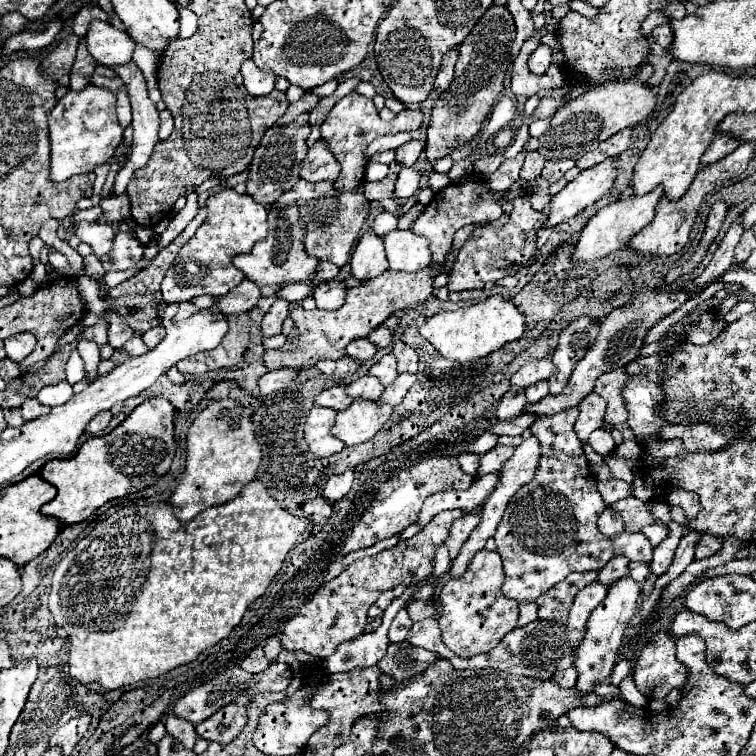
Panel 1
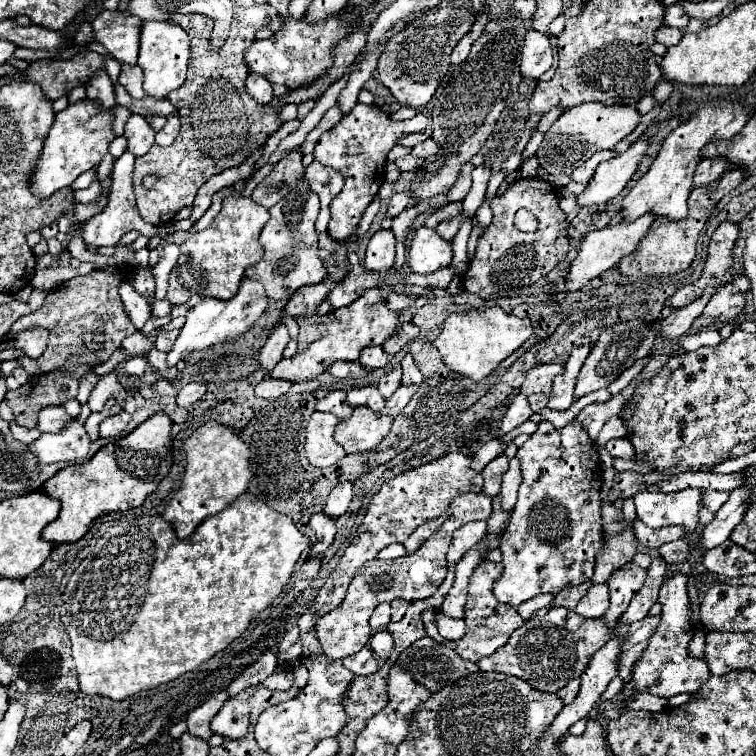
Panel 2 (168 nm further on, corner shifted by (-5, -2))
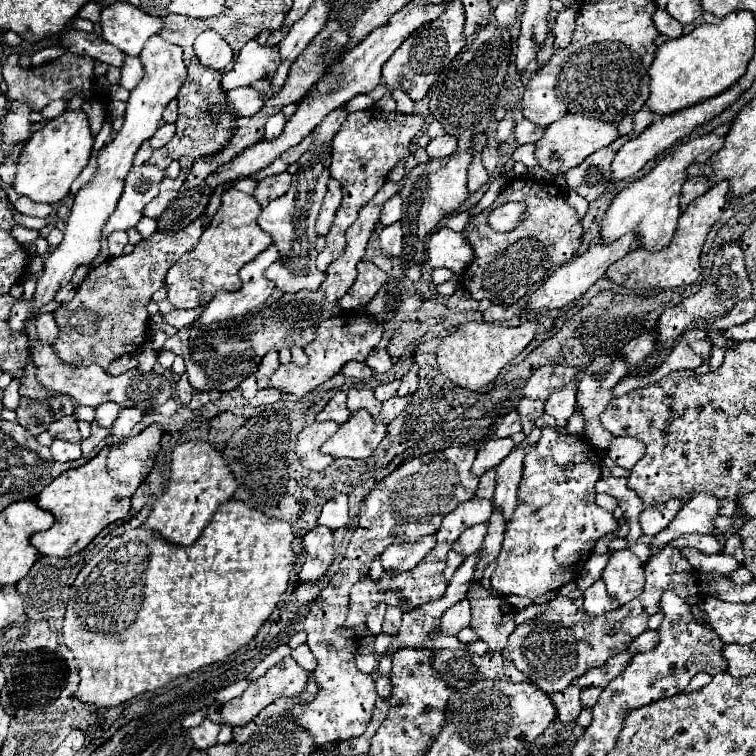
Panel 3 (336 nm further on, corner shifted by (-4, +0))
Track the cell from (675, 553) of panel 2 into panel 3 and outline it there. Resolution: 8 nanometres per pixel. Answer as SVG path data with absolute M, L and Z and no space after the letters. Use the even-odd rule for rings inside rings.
M683 548L681 550L683 558L697 570L697 572L721 572L721 574L731 574L733 570L739 568L739 562L733 560L727 554L703 554L697 552L695 548Z

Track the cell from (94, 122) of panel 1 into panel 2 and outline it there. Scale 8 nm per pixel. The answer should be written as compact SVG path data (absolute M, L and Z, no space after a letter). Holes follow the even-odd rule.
M88 98L76 104L70 104L68 108L58 112L44 140L38 164L34 166L32 176L30 176L32 194L38 198L48 198L58 190L68 188L82 172L96 168L102 156L108 152L110 142L114 140L112 120L114 118L110 110L102 110L98 102L88 100Z

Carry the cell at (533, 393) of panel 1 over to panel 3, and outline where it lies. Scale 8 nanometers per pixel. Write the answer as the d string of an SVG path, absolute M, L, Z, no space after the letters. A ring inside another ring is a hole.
M523 398L523 400L519 402L517 410L521 412L523 432L529 434L531 428L535 426L535 420L543 414L543 402L541 402L541 400L529 400L529 398Z

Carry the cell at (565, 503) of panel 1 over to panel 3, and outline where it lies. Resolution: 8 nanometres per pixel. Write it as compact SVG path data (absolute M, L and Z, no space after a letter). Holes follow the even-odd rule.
M549 426L541 428L541 440L535 448L525 456L523 464L523 480L517 492L517 508L507 524L505 540L501 552L497 556L497 568L491 574L491 590L501 592L503 596L525 596L537 598L539 594L557 590L569 582L575 582L589 560L595 542L607 534L617 530L617 520L611 512L599 508L595 504L595 482L601 478L601 458L595 446L581 436L561 434Z

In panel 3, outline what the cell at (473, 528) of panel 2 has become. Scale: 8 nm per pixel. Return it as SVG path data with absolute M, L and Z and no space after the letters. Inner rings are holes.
M477 524L477 526L471 526L467 528L453 544L453 550L461 556L469 556L469 554L475 554L483 540L485 540L485 534L487 534L487 524Z

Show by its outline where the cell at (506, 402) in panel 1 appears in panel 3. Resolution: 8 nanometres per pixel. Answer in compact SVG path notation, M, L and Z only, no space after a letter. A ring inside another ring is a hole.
M511 410L511 412L503 418L503 422L499 424L499 428L497 428L497 438L507 438L507 436L511 436L511 434L515 434L515 432L521 432L521 422L519 422L519 412L517 412L517 410Z

